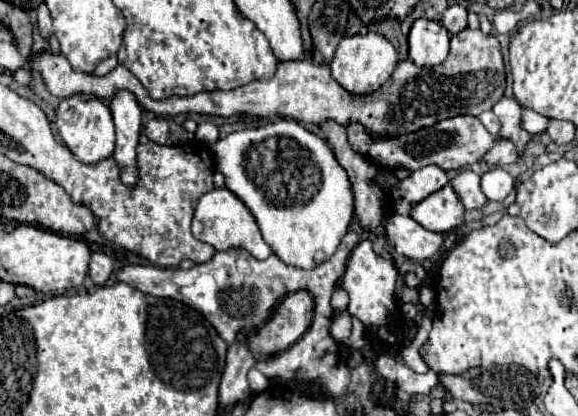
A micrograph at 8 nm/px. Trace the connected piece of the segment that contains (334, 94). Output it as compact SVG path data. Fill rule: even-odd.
M464 28L454 34L450 40L448 58L434 68L420 68L410 60L402 60L396 64L390 80L382 84L376 92L368 96L356 96L344 90L330 74L326 64L318 64L312 58L280 62L278 72L268 82L250 82L236 90L214 90L200 92L194 96L174 96L168 100L152 100L140 80L128 72L122 64L118 64L110 74L98 78L94 74L78 74L70 68L64 56L56 54L40 54L32 58L32 68L38 70L48 86L48 90L58 98L68 98L78 92L92 92L100 98L112 98L114 88L130 90L138 102L162 116L178 116L178 114L210 114L210 116L234 116L246 112L250 116L282 116L294 118L298 122L324 122L334 120L338 124L346 124L352 120L362 122L374 136L402 136L406 132L416 132L420 128L432 126L444 118L470 114L478 116L484 110L490 110L502 96L506 88L506 70L504 56L500 50L500 42L494 34L482 34L482 30Z

